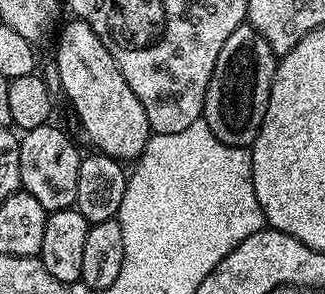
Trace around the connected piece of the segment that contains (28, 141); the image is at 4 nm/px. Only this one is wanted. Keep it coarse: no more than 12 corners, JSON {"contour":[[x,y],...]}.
{"contour":[[56,123],[24,130],[20,188],[74,208],[82,150]]}

